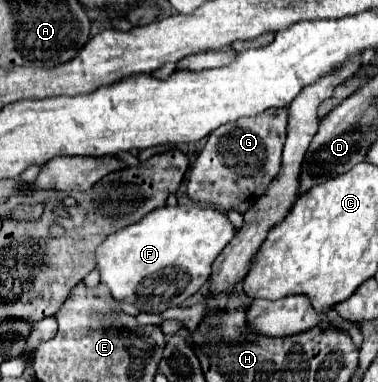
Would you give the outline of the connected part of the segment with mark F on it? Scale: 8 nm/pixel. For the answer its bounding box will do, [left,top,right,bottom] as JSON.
[96,205,236,313]

